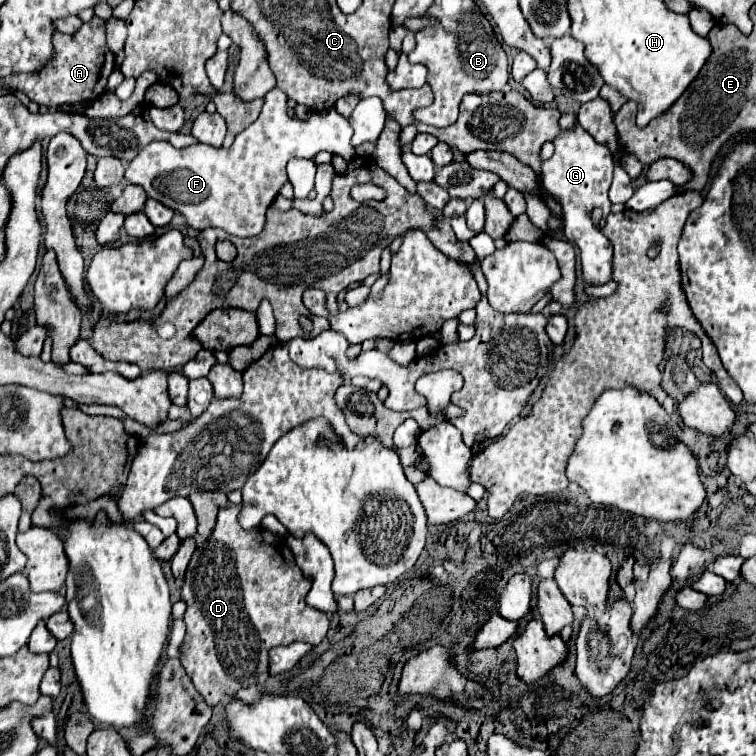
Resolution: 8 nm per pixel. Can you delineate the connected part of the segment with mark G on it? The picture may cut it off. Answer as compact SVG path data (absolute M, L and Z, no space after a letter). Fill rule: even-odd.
M564 112L560 116L560 134L554 138L554 154L542 164L542 176L546 190L562 206L564 236L580 250L580 264L584 280L588 284L604 284L610 280L612 268L612 244L592 222L592 210L600 208L602 218L610 214L608 188L612 182L612 152L606 144L598 144L582 126L576 124L576 114Z

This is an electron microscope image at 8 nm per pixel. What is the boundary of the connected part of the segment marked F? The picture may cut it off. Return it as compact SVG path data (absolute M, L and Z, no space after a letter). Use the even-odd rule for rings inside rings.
M280 88L270 90L264 96L264 106L256 122L252 122L246 130L242 130L230 148L212 148L208 144L192 144L186 148L174 148L172 144L148 144L138 152L138 156L128 164L124 172L124 180L128 184L140 186L148 198L158 200L160 204L180 212L188 226L194 230L206 228L222 228L224 232L240 238L252 238L262 232L266 224L266 210L272 200L278 196L282 184L288 182L286 164L290 158L312 158L320 150L342 156L346 162L354 158L354 148L350 146L352 128L348 120L338 114L336 108L326 108L326 112L316 112L310 120L296 120L286 114L286 94Z

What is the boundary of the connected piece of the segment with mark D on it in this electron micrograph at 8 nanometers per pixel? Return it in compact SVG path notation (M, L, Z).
M228 504L226 508L220 508L210 540L196 546L180 588L180 596L186 602L186 638L180 646L180 662L208 706L216 706L224 700L224 696L234 696L248 684L266 680L270 676L270 648L280 644L286 646L296 640L318 646L328 632L326 614L306 604L310 578L302 576L302 570L294 564L288 544L280 536L262 528L244 530L238 524L240 508L242 504Z

